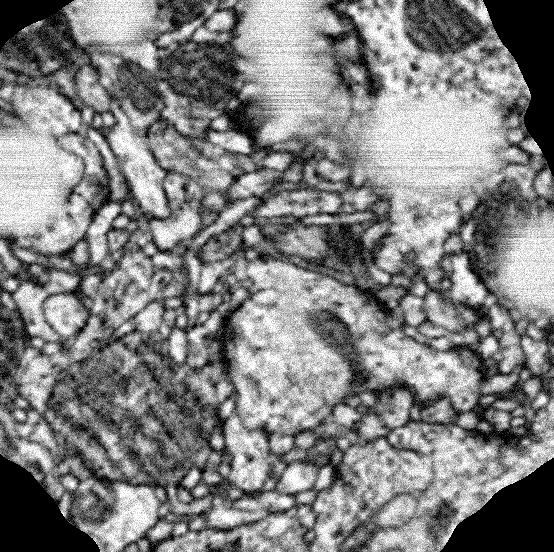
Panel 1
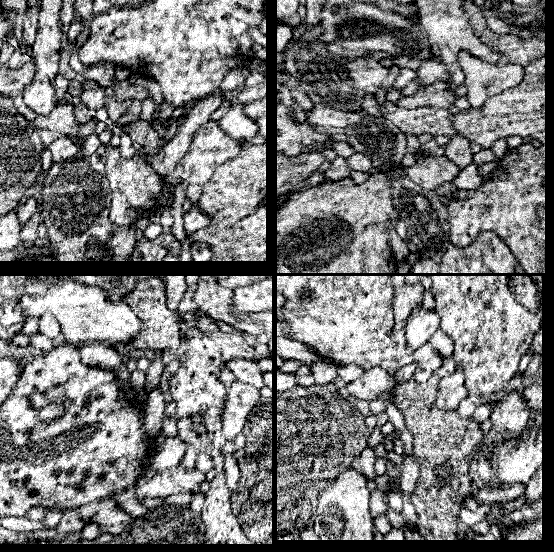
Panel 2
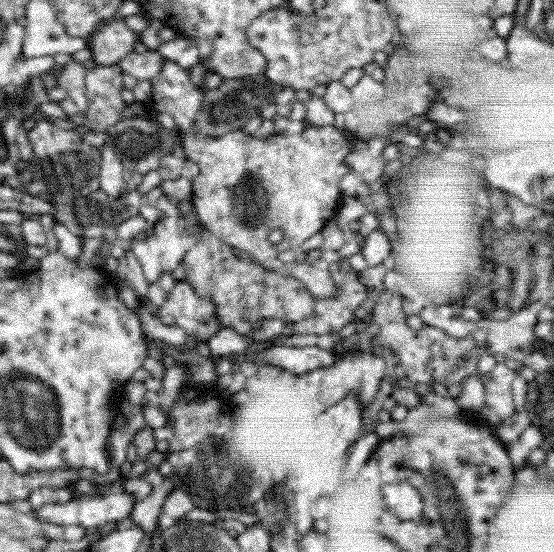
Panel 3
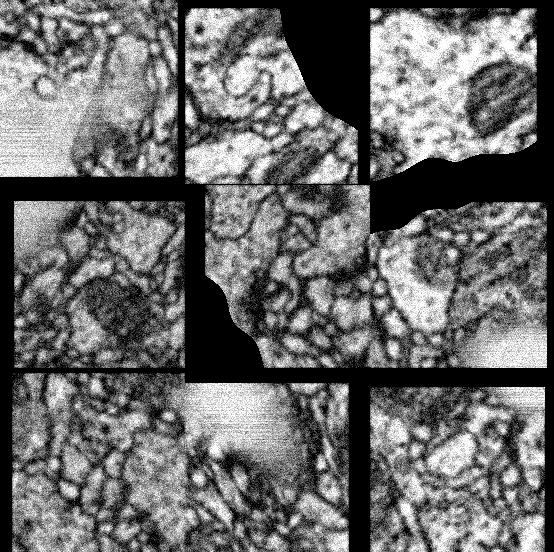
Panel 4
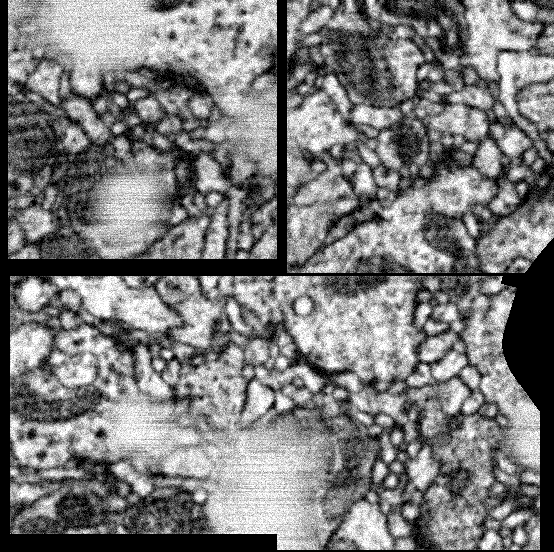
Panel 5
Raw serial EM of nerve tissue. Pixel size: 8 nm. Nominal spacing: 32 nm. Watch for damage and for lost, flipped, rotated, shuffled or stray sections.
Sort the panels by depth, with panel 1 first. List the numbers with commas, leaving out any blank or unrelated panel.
1, 4, 5, 3, 2

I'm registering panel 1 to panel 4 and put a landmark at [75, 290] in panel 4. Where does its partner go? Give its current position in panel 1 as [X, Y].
[488, 289]

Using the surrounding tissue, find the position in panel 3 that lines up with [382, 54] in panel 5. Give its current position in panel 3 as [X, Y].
[48, 156]

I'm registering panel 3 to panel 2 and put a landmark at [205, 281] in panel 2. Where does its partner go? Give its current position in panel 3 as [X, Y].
[302, 328]

